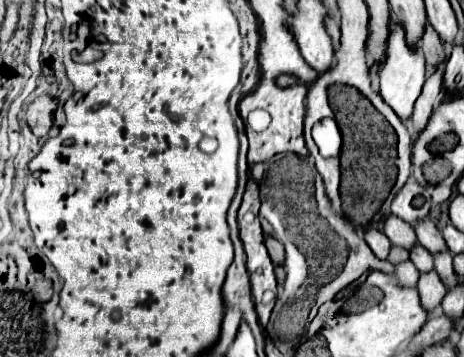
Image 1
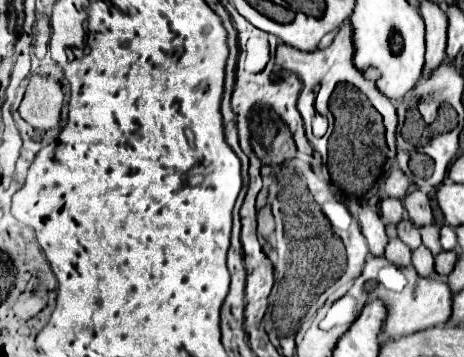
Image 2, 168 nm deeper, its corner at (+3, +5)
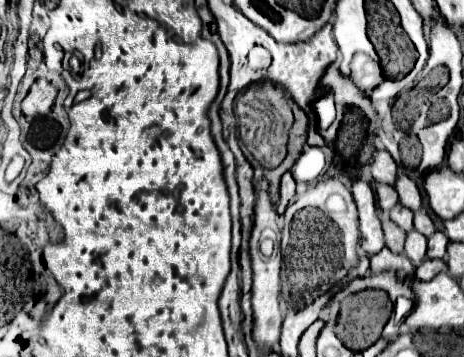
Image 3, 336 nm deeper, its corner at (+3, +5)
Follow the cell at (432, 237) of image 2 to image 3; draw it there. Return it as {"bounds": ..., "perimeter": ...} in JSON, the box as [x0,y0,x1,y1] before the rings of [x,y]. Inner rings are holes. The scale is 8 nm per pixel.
{"bounds":[413,208,435,236],"perimeter":[[[421,208],[421,210],[415,212],[413,226],[415,226],[415,230],[419,230],[425,236],[431,236],[435,232],[435,226],[433,226],[433,222],[431,222],[431,218],[429,218],[429,214],[427,214],[425,208]]]}

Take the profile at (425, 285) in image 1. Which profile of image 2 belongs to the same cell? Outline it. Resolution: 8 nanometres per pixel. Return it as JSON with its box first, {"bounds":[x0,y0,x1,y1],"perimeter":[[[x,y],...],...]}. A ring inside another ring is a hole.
{"bounds":[413,246,435,278],"perimeter":[[[425,246],[417,248],[417,252],[413,252],[413,266],[415,266],[417,274],[423,278],[435,276],[435,258],[431,256],[431,252]]]}

